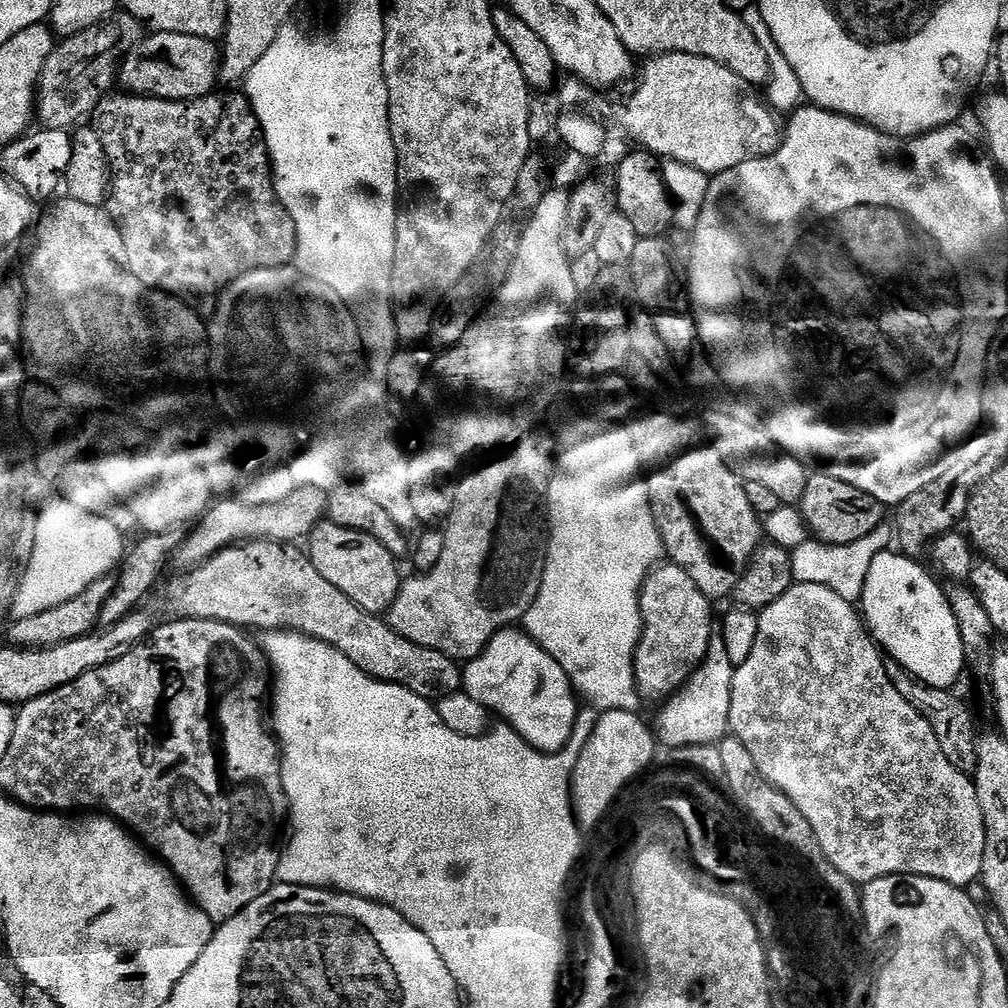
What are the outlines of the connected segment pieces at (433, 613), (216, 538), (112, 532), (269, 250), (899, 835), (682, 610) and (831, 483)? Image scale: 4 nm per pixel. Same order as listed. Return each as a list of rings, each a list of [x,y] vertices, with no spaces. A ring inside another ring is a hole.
[[[536,431],[519,437],[505,456],[473,472],[465,471],[459,477],[454,510],[448,515],[443,529],[444,545],[438,566],[423,574],[412,574],[409,580],[407,577],[401,583],[398,598],[386,613],[388,624],[402,634],[402,638],[438,650],[451,660],[467,662],[473,660],[499,632],[519,625],[538,598],[548,552],[548,487],[555,473],[558,444],[552,436],[543,436]]]
[[[297,487],[296,493],[290,498],[286,498],[284,504],[274,506],[260,506],[258,508],[247,508],[239,498],[224,498],[213,503],[212,507],[204,513],[196,531],[181,543],[178,549],[178,560],[188,564],[184,566],[195,566],[211,559],[216,553],[224,548],[231,548],[241,542],[251,542],[253,540],[268,540],[271,542],[300,542],[311,537],[317,524],[325,519],[328,510],[328,496],[320,488]]]
[[[50,500],[41,507],[34,554],[20,579],[14,605],[17,617],[41,616],[46,610],[70,602],[94,582],[115,573],[126,555],[125,533],[110,526],[110,522],[85,514],[65,500]]]
[[[220,91],[199,96],[197,100],[159,100],[156,96],[108,94],[98,102],[96,111],[90,117],[91,127],[96,129],[98,138],[102,138],[102,146],[108,155],[110,191],[106,211],[122,234],[126,248],[126,256],[122,259],[124,264],[146,286],[192,302],[204,300],[207,296],[219,297],[233,280],[256,268],[282,268],[291,265],[296,259],[296,224],[276,196],[276,188],[272,184],[272,160],[268,156],[264,132],[260,129],[258,118],[252,113],[252,103],[243,91]]]
[[[793,583],[792,588],[786,590],[786,594],[782,594],[782,598],[778,598],[778,602],[774,602],[770,607],[759,613],[758,638],[754,642],[754,650],[750,650],[750,658],[746,658],[744,664],[735,665],[732,673],[732,709],[730,710],[730,722],[728,723],[731,735],[737,736],[742,742],[742,746],[746,746],[746,750],[750,750],[750,754],[754,757],[754,762],[758,762],[758,770],[762,770],[764,778],[770,781],[775,788],[782,790],[782,794],[786,794],[786,798],[790,798],[790,802],[794,802],[794,806],[798,806],[798,810],[802,810],[806,822],[810,822],[810,826],[814,826],[814,834],[818,834],[818,842],[824,851],[824,859],[829,860],[838,871],[846,874],[846,878],[853,880],[857,886],[866,885],[871,880],[877,880],[883,876],[925,876],[926,878],[934,878],[957,886],[969,886],[968,884],[974,883],[975,880],[977,883],[984,871],[986,826],[984,825],[984,811],[978,802],[973,777],[967,772],[959,772],[957,768],[950,766],[950,762],[946,758],[946,754],[942,754],[942,746],[938,746],[938,738],[934,738],[934,730],[930,730],[926,718],[922,718],[922,714],[918,714],[918,710],[914,710],[914,706],[910,706],[910,702],[906,702],[906,698],[902,698],[902,694],[898,694],[898,690],[894,690],[894,682],[890,682],[888,677],[888,666],[885,657],[882,655],[876,641],[872,639],[861,613],[857,609],[855,612],[854,609],[856,608],[852,602],[839,597],[834,590],[828,589],[826,585]]]
[[[661,563],[645,578],[640,592],[643,628],[633,662],[637,690],[645,701],[667,701],[699,670],[706,658],[714,627],[712,608],[686,570],[674,563]]]
[[[831,474],[824,476],[809,475],[806,494],[801,498],[800,513],[808,524],[809,533],[824,545],[844,545],[858,542],[870,534],[876,527],[883,525],[886,518],[885,505],[878,503],[873,496],[850,486],[841,480],[835,480]]]

